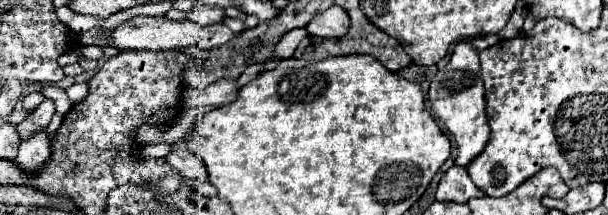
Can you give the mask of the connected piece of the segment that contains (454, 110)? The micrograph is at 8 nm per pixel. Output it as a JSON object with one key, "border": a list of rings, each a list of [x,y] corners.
{"border":[[[458,42],[450,56],[450,62],[442,70],[438,70],[428,92],[436,116],[448,126],[450,134],[456,138],[458,166],[468,166],[472,158],[476,158],[484,150],[490,136],[488,114],[486,114],[486,90],[484,90],[478,54],[480,54],[478,48],[474,48],[472,44]]]}

